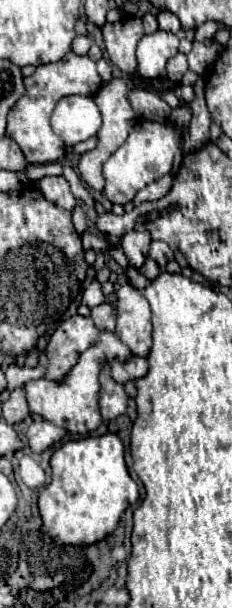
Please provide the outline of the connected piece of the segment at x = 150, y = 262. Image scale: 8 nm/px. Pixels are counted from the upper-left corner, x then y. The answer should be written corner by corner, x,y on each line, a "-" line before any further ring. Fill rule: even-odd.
147,257
145,264
141,269
138,270
139,273
144,275
146,278
152,280
162,272
162,268
150,257

